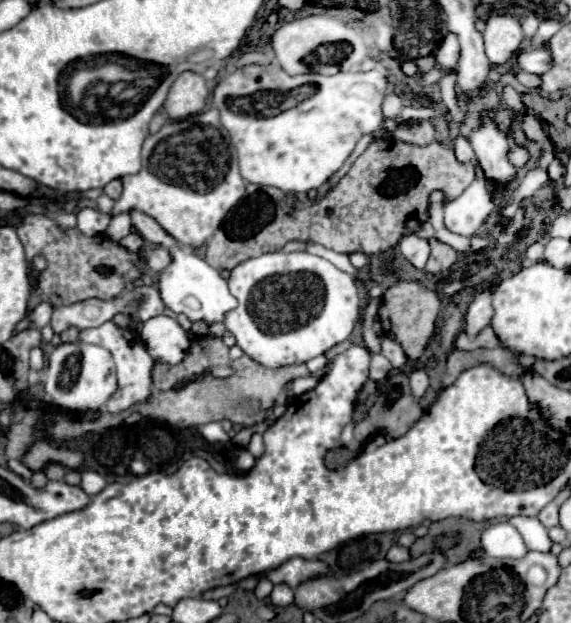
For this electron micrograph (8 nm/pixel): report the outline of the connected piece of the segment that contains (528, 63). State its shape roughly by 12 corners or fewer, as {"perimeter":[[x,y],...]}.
{"perimeter":[[546,49],[518,53],[518,67],[526,73],[546,73]]}

